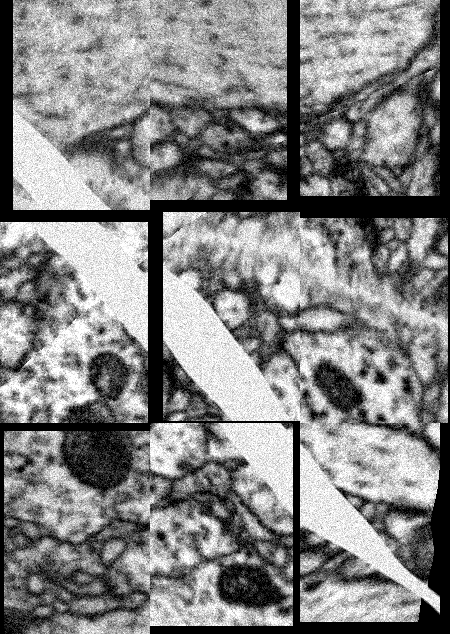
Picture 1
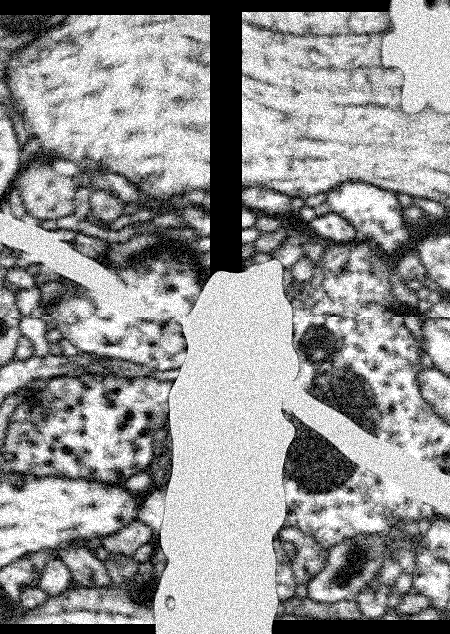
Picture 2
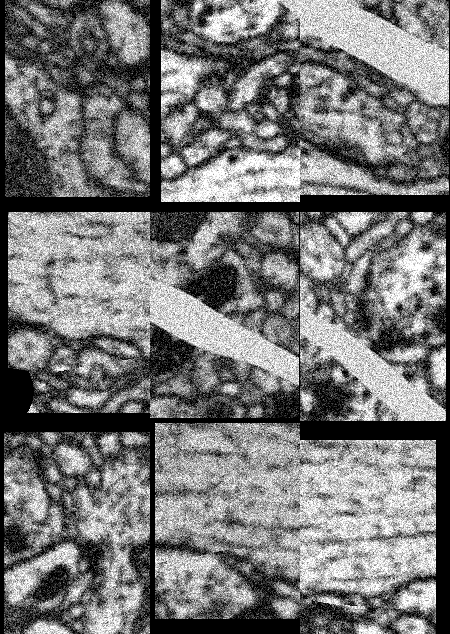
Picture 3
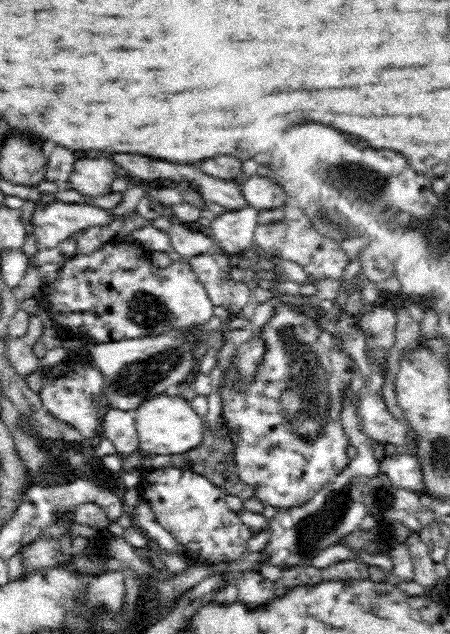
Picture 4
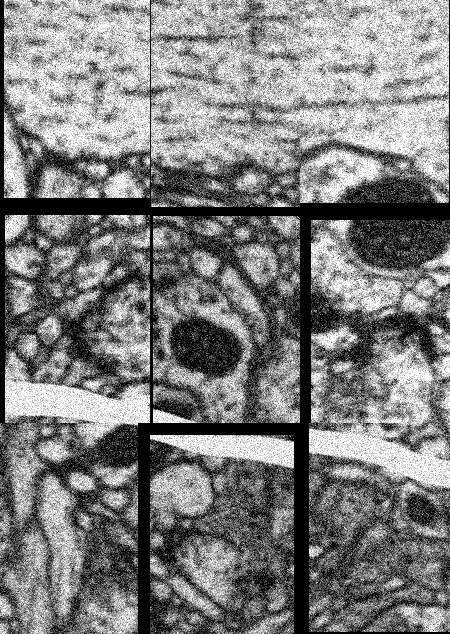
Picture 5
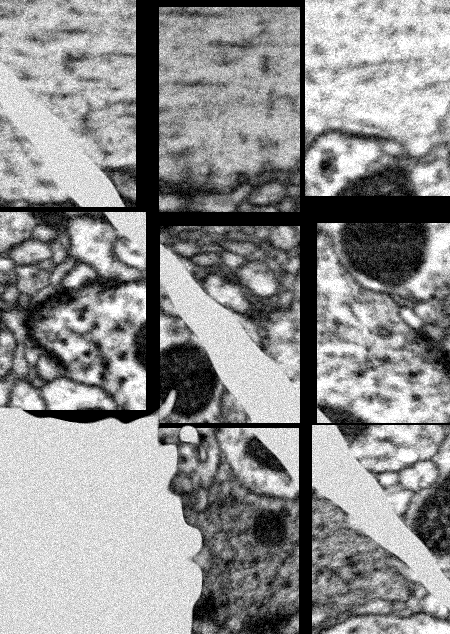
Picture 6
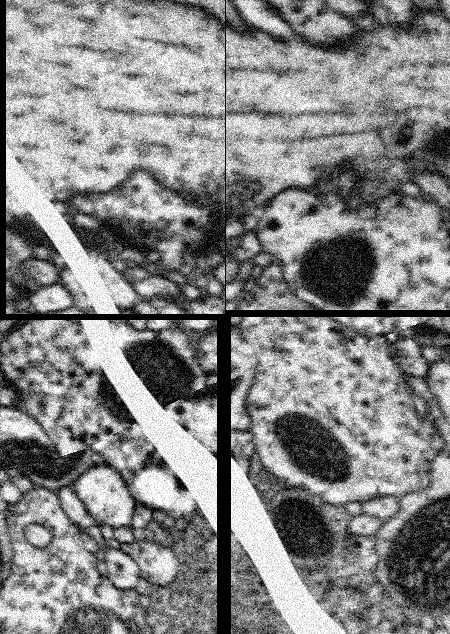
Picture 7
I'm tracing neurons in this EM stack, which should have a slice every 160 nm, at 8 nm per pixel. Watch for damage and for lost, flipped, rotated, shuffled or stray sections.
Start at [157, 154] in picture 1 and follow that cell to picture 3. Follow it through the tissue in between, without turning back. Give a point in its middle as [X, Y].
[419, 630]

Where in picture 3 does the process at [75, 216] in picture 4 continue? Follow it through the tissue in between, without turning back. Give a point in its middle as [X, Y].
[356, 220]

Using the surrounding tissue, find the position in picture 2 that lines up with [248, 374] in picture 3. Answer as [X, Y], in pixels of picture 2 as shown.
[421, 613]

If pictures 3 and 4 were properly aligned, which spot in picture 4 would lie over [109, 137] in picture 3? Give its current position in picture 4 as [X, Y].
[386, 343]

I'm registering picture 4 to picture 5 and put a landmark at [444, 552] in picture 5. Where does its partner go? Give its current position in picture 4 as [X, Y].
[393, 539]

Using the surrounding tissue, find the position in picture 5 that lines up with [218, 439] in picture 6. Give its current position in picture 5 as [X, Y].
[266, 418]

